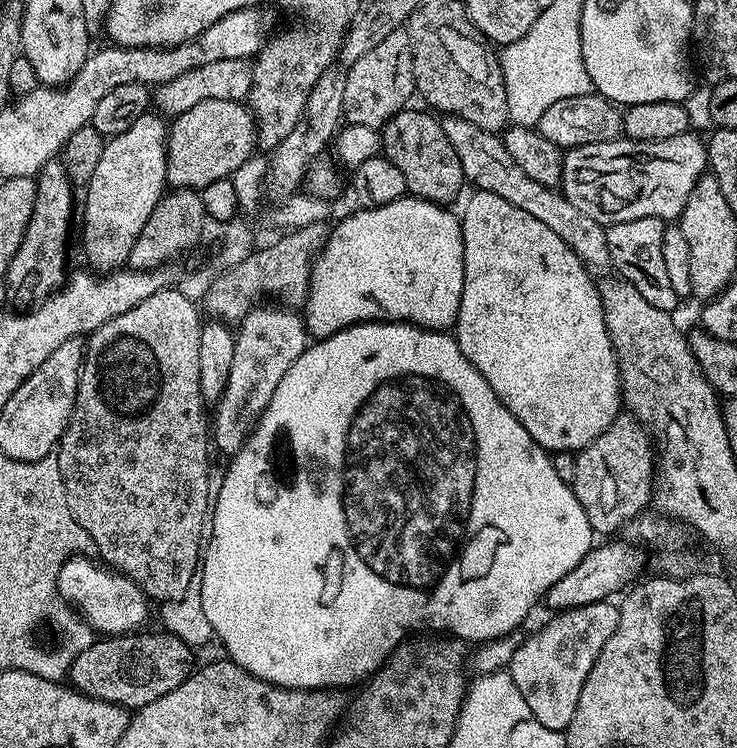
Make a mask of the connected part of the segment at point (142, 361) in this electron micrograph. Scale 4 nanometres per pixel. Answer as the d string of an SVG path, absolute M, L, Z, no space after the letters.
M169 286L146 298L145 301L138 302L133 309L127 310L124 314L118 314L112 321L106 322L91 333L87 337L84 359L81 362L72 420L66 426L54 452L62 474L70 514L74 514L74 522L78 522L82 530L86 530L86 534L92 540L92 548L100 551L99 559L120 575L130 577L144 591L145 596L156 602L182 598L190 584L197 579L198 569L202 564L200 536L204 532L205 515L210 510L210 488L208 492L210 416L209 413L204 413L206 401L202 398L201 387L198 386L198 338L202 327L200 316L202 317L202 312L196 302L186 298L179 287Z

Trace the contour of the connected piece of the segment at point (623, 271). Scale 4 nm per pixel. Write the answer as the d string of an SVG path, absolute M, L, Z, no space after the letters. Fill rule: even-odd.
M634 218L634 222L618 222L607 225L606 246L610 248L610 260L615 275L624 280L650 306L658 306L658 310L675 313L676 307L682 304L681 297L674 294L674 285L666 271L666 261L662 255L662 234L664 233L665 221L658 218Z

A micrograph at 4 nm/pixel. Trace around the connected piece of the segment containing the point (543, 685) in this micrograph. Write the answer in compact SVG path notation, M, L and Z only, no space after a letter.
M599 600L590 606L557 612L551 618L553 620L542 625L529 640L519 641L507 671L512 673L514 686L518 686L522 698L526 698L530 714L534 714L542 726L564 732L570 726L570 718L574 718L578 696L598 654L602 654L602 646L606 646L614 630L618 630L620 609L615 603Z

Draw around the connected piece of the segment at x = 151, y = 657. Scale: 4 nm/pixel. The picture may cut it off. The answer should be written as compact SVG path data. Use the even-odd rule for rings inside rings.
M165 630L157 631L150 634L138 632L122 636L103 637L93 641L90 648L84 649L73 660L68 675L71 685L79 692L84 692L111 704L122 705L129 710L149 705L150 702L154 702L154 699L177 689L184 680L188 679L191 673L192 656L190 653L192 653L192 648Z

